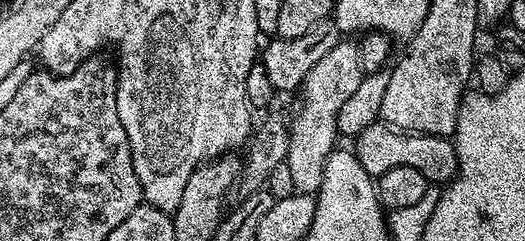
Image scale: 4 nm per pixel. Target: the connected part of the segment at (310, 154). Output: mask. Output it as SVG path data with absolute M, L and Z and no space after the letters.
M350 39L339 40L338 45L332 47L332 51L328 51L328 55L324 55L324 59L312 67L312 71L308 71L300 90L302 106L298 114L288 121L290 138L285 163L292 173L292 183L297 192L317 194L324 179L324 163L336 148L334 140L340 137L337 127L340 107L355 94L363 78L360 51Z

